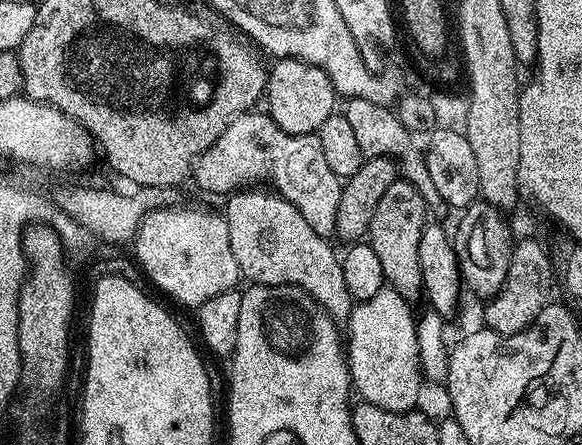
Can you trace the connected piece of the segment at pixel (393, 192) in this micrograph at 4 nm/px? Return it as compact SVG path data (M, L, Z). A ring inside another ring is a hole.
M401 178L394 180L384 193L384 198L372 214L368 243L380 257L386 284L395 288L405 300L417 301L423 295L422 275L420 274L420 234L428 223L428 209L420 190Z

